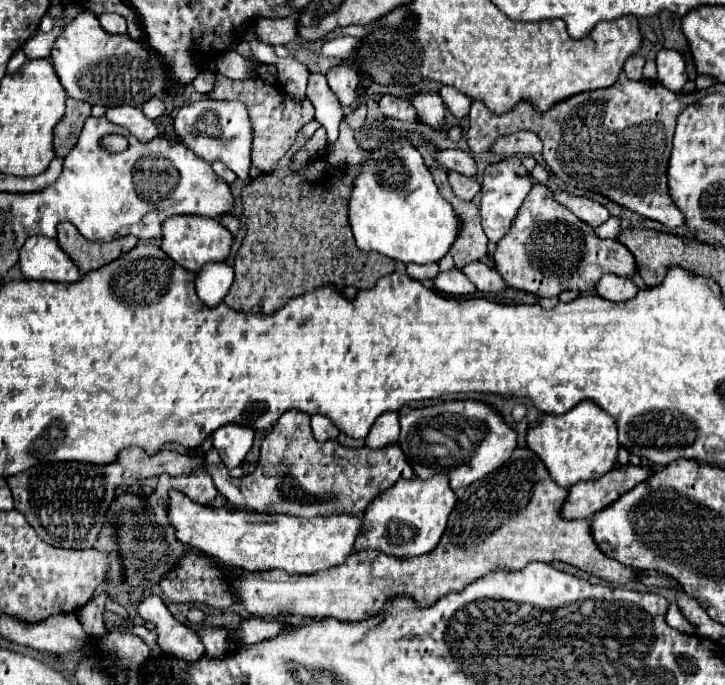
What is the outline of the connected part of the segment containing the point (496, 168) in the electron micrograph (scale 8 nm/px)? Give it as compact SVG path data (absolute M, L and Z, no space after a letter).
M509 156L509 158L503 158L497 164L487 166L485 176L483 176L483 184L481 184L481 206L479 206L479 212L481 212L483 230L485 230L487 238L493 244L497 244L505 236L505 232L509 232L509 226L515 220L525 196L529 194L529 188L531 188L531 182L527 178L527 170L525 170L521 158Z

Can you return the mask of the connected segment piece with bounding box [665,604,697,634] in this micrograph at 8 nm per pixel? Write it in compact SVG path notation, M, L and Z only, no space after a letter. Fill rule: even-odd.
M677 604L669 606L669 610L665 614L665 620L667 620L667 624L671 628L677 628L677 630L681 630L685 634L697 634L697 628L683 616L683 612L681 612L681 608Z

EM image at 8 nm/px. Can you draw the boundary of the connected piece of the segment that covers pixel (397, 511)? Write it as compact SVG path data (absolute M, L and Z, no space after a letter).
M435 474L427 480L417 476L399 480L393 488L389 488L389 492L377 496L377 500L365 510L365 528L357 538L357 550L381 550L401 558L431 552L445 532L447 518L455 502L457 496L449 488L449 478L445 474Z

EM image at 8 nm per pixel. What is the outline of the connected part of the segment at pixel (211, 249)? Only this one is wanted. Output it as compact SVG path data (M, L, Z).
M171 216L161 224L163 238L161 248L167 252L169 258L173 258L181 268L199 272L209 262L223 262L229 256L233 236L227 228L223 228L215 218L203 218L203 216Z

